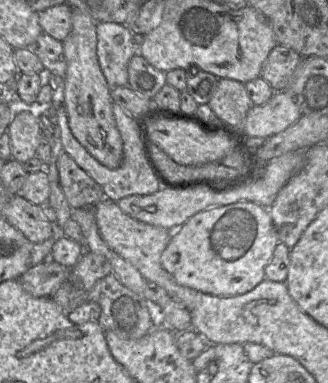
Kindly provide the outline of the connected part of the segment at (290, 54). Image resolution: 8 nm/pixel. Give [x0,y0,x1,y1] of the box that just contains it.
[260,45,302,91]

